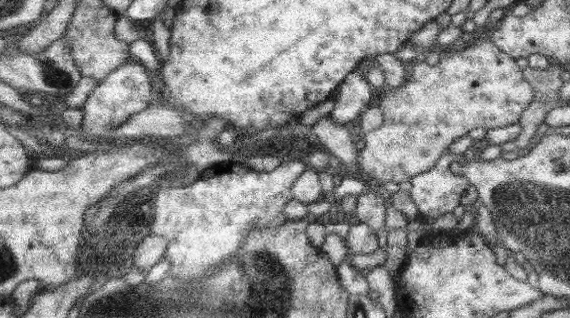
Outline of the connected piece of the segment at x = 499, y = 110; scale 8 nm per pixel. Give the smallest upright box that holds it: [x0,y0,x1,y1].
[357,38,534,185]

